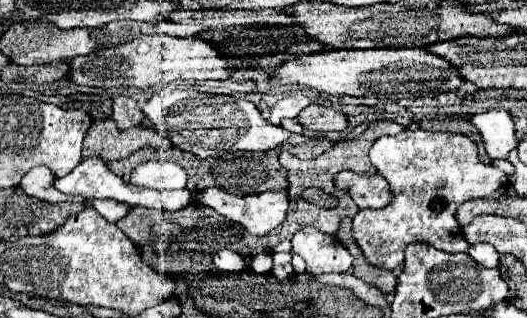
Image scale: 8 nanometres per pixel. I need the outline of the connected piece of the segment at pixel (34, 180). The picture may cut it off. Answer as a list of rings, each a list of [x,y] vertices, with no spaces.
[[[38,165],[38,167],[30,169],[30,171],[24,175],[20,187],[22,187],[28,195],[38,197],[38,199],[48,201],[48,203],[64,203],[64,201],[68,201],[68,203],[82,203],[82,201],[84,201],[84,199],[76,197],[76,195],[64,195],[64,193],[60,193],[58,189],[54,189],[52,181],[54,181],[54,175],[50,173],[50,169]]]

